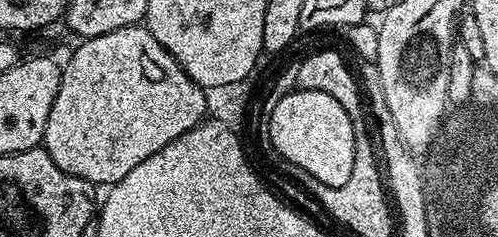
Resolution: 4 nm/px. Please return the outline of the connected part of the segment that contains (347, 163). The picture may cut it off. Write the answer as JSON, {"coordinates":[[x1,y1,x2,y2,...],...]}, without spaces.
{"coordinates":[[291,89,288,95,280,94,270,104,271,114,266,116,269,123,269,136,273,146,285,161,304,168,312,177,317,177,326,186,340,187,349,181,349,173,353,173,353,125,349,121,349,113,341,109,329,93]]}

